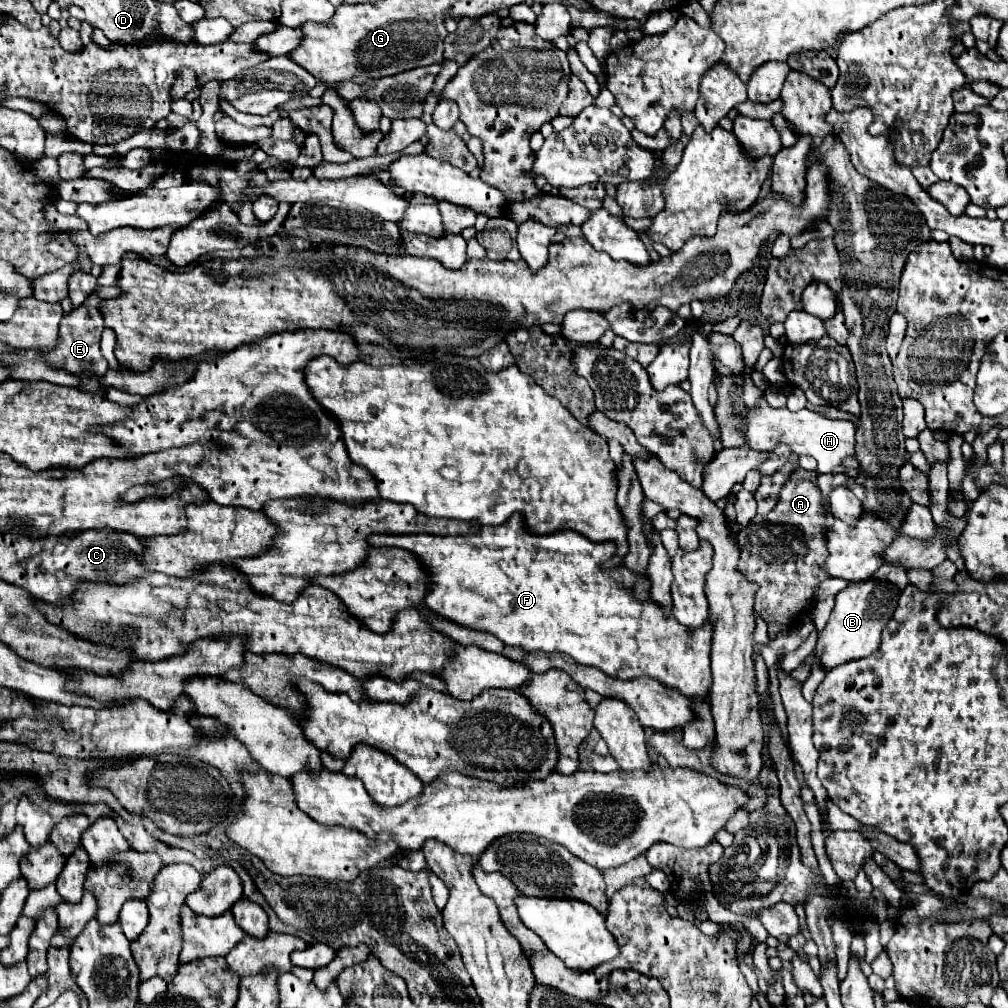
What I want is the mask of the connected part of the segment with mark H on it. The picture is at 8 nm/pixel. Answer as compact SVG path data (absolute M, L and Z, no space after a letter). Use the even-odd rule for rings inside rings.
M760 399L758 409L748 409L748 427L746 427L748 445L758 451L774 451L776 445L786 443L798 455L810 455L818 461L818 473L844 471L844 459L856 457L856 423L828 419L820 413L800 409L796 413L788 409L772 409L764 399Z

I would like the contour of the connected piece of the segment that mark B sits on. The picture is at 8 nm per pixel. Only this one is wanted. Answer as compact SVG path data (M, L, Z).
M866 579L864 583L848 583L848 587L836 595L834 611L822 635L818 635L816 651L820 655L820 663L830 671L852 659L872 655L880 647L880 633L892 619L892 613L898 605L898 597L900 589L890 581Z

